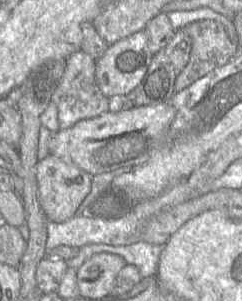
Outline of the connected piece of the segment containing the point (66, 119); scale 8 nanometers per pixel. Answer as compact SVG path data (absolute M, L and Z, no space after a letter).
M77 50L67 58L64 74L51 99L57 104L60 129L69 128L80 120L94 118L109 110L109 98L99 89L95 72L96 60L84 51Z

